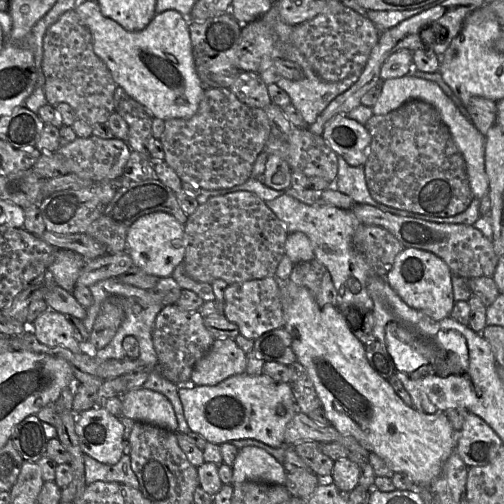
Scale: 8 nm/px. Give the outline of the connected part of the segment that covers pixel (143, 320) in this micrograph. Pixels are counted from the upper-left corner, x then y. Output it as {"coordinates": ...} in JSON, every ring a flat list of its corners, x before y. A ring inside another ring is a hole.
{"coordinates":[[109,278,95,283,89,287,93,297,92,305,86,309,86,318,83,324,90,333,92,331,95,319,101,311,102,304,107,298,115,298,119,300,119,304,124,311,124,319,118,328,116,334,110,343,95,352,95,357,98,360,106,361,110,359,125,359,126,354,122,346,122,342,126,336,133,336,139,344,139,358,148,369,155,369,158,366,158,357,153,344,153,329,154,323,158,313,162,310,163,306,157,303,148,290,137,288,128,284,119,282,116,278]]}

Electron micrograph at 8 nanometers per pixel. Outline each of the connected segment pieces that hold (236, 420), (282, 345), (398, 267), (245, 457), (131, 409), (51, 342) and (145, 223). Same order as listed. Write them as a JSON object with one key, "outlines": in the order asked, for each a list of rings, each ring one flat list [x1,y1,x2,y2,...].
{"outlines":[[[264,374,234,375,215,386,190,383,179,386,178,395,190,430,218,445,254,439,274,448,281,447,287,424,300,412,290,384,278,383]],[[284,327,271,330,254,340,254,351,265,362,290,366,297,361,292,337]],[[405,248,395,258,386,281,400,298,411,308,435,321,450,317,455,304,452,287,452,272,448,265,432,252]],[[256,446,240,448,232,470,233,484,253,481,285,486,287,480,287,471,283,464]],[[141,388,125,391,121,395,121,402,123,417,178,432,173,406,164,395]],[[48,309,46,312,36,318,32,324,28,324,28,330,32,331,37,340,48,347,63,347,69,349,73,353,82,353,80,344,73,336,73,329,70,323,65,318,63,313]],[[166,212,142,216,128,229,126,252,134,265,147,274,158,278,172,276,175,267,184,261,184,225]]]}

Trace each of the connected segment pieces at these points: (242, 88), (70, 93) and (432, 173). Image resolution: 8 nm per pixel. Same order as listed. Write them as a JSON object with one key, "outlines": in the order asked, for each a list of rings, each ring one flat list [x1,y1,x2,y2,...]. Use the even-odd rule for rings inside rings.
{"outlines":[[[242,71,229,89,241,102,251,107,264,109,272,103,267,85,257,72]],[[75,9,66,11,46,31,43,39,42,72,44,75,44,93,48,104,55,107,60,103,70,105,79,120,91,127,107,123,109,116,115,112,114,93,117,84,106,64,94,53,92,36]],[[412,100,388,114,373,115,364,126,371,136,364,171,373,199,392,208,443,218,469,207,474,195,465,160,431,104]]]}

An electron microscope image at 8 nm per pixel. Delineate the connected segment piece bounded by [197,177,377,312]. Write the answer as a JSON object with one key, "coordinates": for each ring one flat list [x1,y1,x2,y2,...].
{"coordinates":[[249,178,245,183,232,188,204,190,197,197,197,202,204,204,209,198,222,196,231,192,248,191,256,194,276,214,283,223,284,230,290,234,303,232,310,239,314,249,315,259,329,271,335,289,338,293,338,309,342,312,351,305,357,305,366,310,373,310,373,301,367,292,370,278,377,276,365,259,355,251,353,237,361,222,351,210,343,210,335,206,312,206,283,194,282,190,274,190,266,186,261,179]]}

